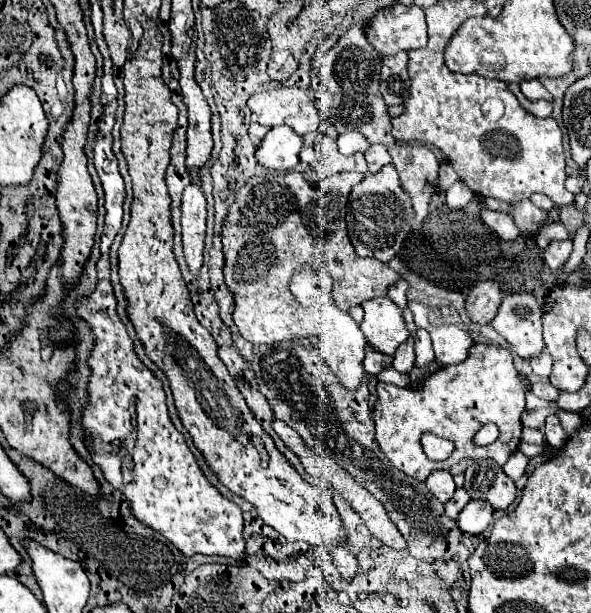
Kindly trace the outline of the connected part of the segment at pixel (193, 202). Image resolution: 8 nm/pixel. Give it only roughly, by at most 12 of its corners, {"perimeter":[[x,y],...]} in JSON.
{"perimeter":[[187,185],[181,199],[183,253],[197,275],[203,263],[205,195]]}

